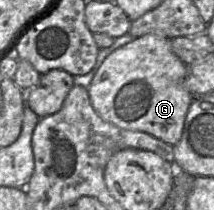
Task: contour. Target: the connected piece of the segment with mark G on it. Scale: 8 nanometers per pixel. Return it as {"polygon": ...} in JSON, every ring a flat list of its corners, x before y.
{"polygon":[[146,34,114,50,95,73,88,94,93,109,103,120,120,128,148,133,175,146,182,136,185,117,195,97,185,87,187,65,172,52,170,40]]}

